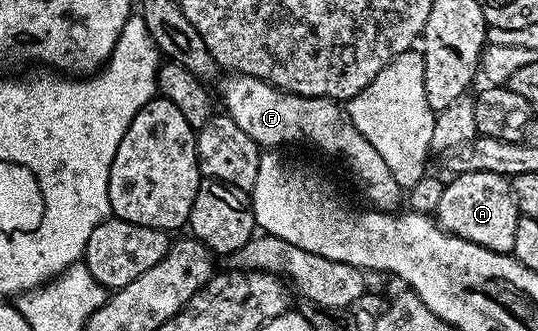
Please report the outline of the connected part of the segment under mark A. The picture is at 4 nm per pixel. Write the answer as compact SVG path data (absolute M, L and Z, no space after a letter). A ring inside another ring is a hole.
M467 172L446 181L435 221L442 230L500 254L512 251L519 215L510 179L495 172Z

